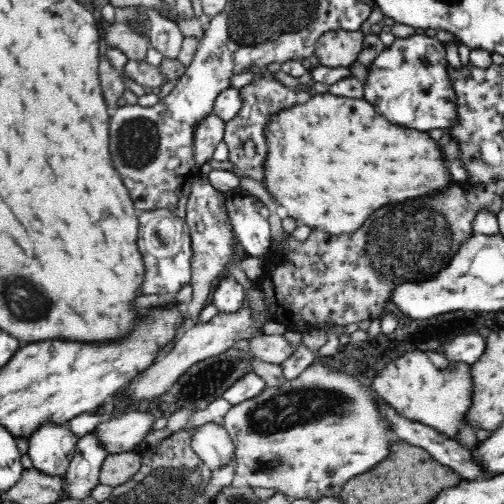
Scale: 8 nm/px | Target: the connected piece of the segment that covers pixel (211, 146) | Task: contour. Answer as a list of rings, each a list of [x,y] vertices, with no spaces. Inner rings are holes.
[[[214,113],[202,116],[192,126],[192,161],[200,167],[212,160],[214,150],[222,142],[225,133],[225,122]]]

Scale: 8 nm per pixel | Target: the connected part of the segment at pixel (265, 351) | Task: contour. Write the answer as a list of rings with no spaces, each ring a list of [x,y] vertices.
[[[256,335],[246,340],[248,354],[271,362],[281,364],[293,352],[292,346],[283,335]]]

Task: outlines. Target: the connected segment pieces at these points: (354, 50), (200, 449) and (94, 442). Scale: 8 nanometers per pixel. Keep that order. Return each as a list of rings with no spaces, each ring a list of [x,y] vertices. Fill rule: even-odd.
[[[332,28],[318,37],[315,54],[320,64],[350,67],[358,60],[364,41],[365,34],[360,30]]]
[[[214,422],[202,425],[193,438],[193,448],[212,470],[232,465],[236,469],[235,443],[223,425]]]
[[[87,434],[77,439],[76,452],[62,478],[57,502],[84,500],[92,496],[96,486],[101,483],[101,467],[106,455],[106,449],[94,435]]]

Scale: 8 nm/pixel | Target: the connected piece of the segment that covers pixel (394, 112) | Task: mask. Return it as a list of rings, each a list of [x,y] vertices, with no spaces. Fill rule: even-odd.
[[[417,30],[407,38],[396,38],[368,66],[368,76],[363,83],[363,97],[391,123],[404,128],[411,128],[422,132],[434,128],[444,129],[450,126],[454,118],[454,91],[450,90],[450,83],[446,79],[446,49],[445,42],[425,32]]]

